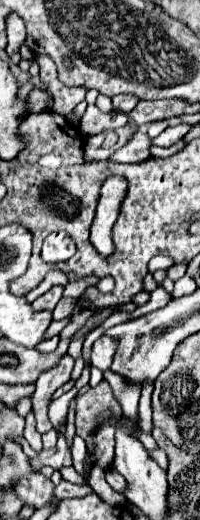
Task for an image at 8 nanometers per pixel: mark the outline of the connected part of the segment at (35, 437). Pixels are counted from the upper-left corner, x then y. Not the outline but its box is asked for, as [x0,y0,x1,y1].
[23,411,43,449]

